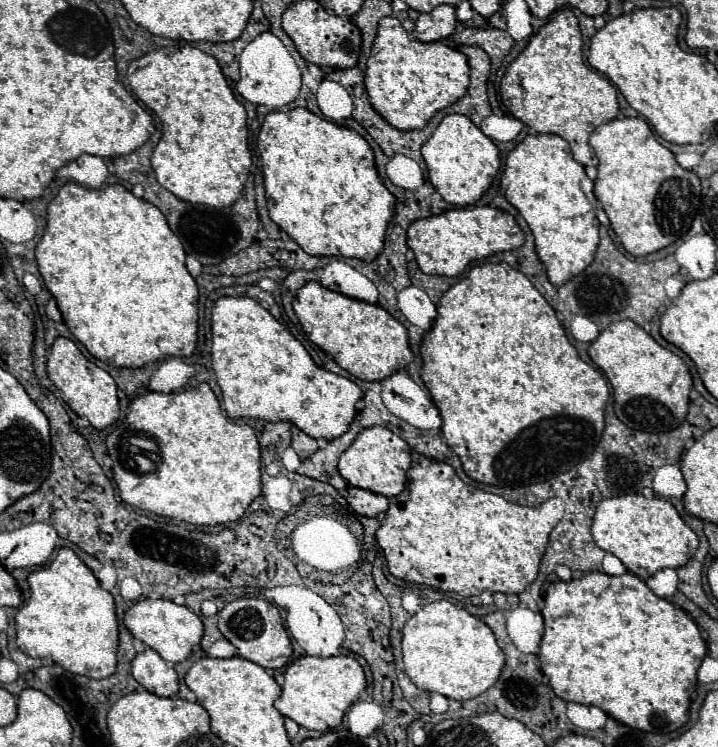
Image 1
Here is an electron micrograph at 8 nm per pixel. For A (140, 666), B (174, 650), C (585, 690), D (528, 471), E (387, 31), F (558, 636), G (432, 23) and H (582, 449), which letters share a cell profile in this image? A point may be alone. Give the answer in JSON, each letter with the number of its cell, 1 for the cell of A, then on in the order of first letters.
{"A":1,"B":2,"C":3,"D":4,"E":5,"F":3,"G":6,"H":4}

